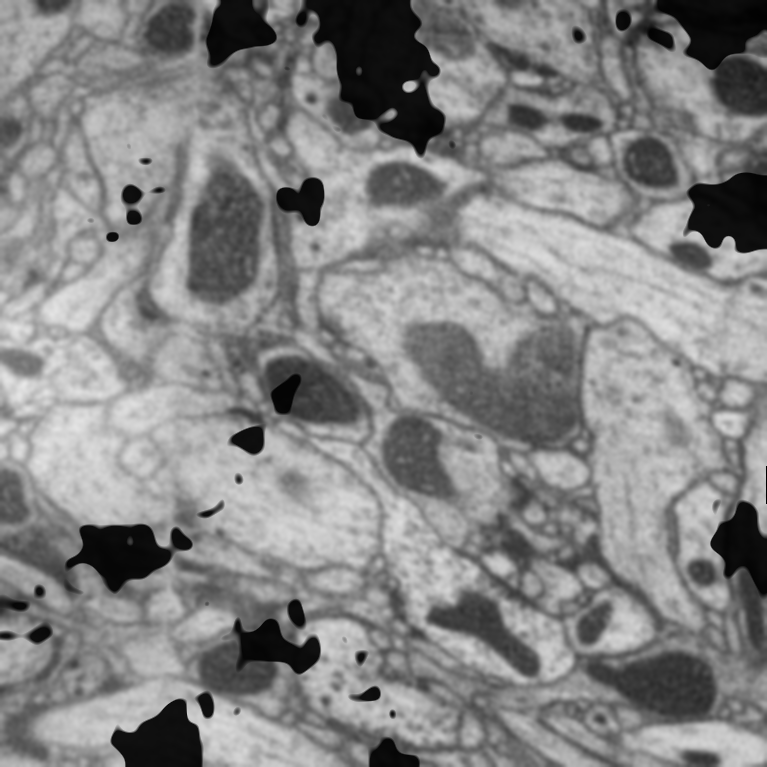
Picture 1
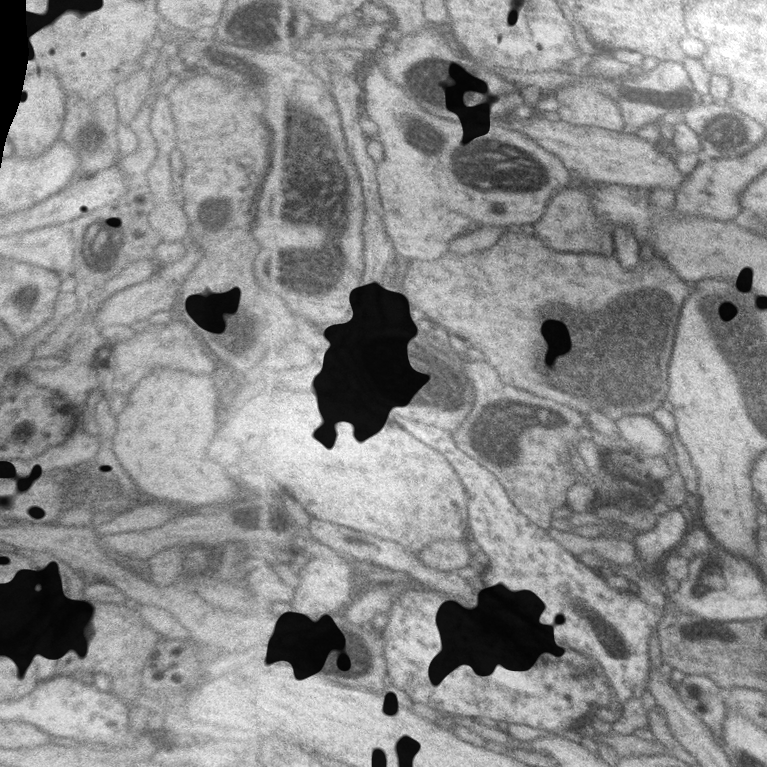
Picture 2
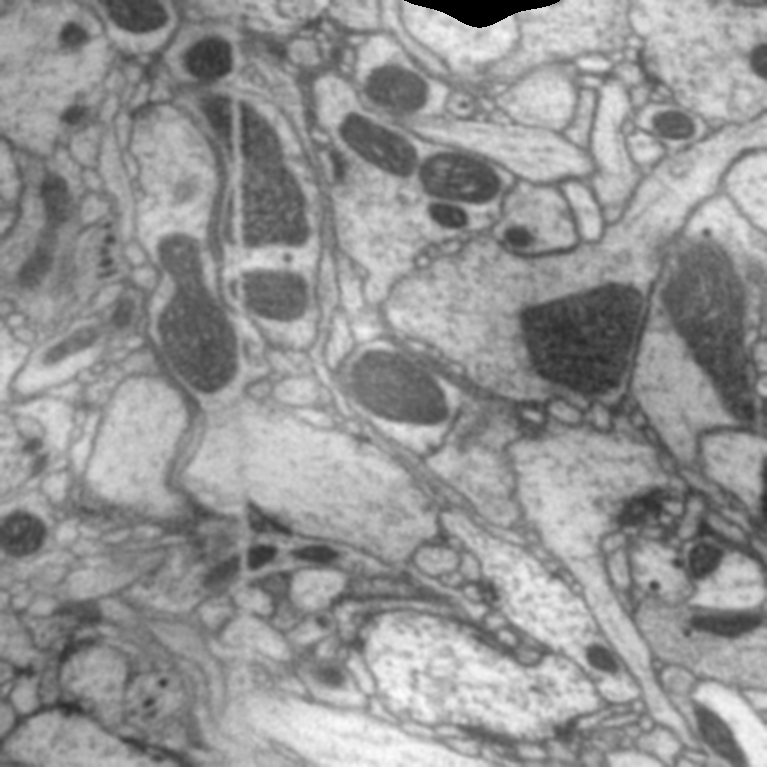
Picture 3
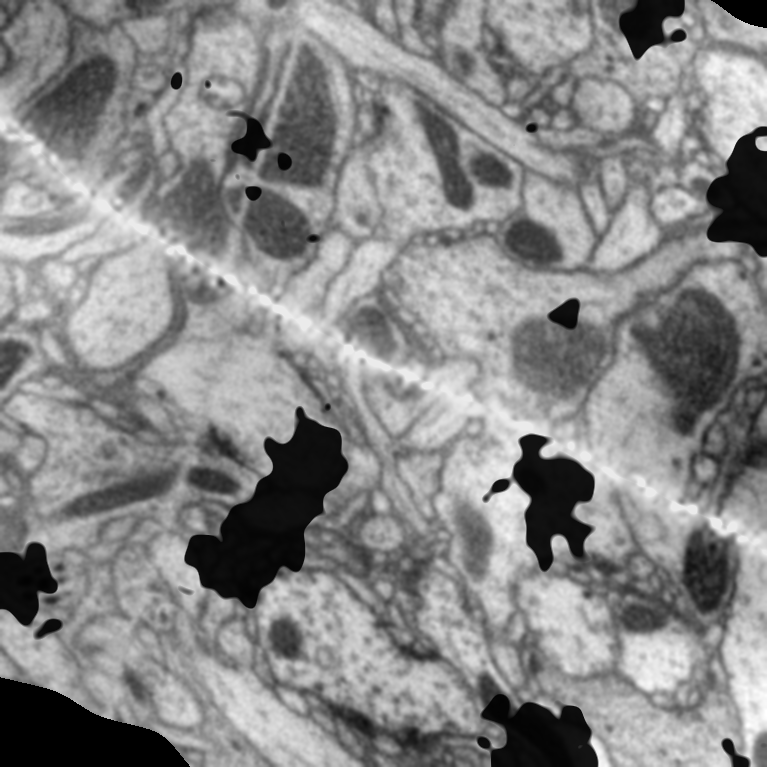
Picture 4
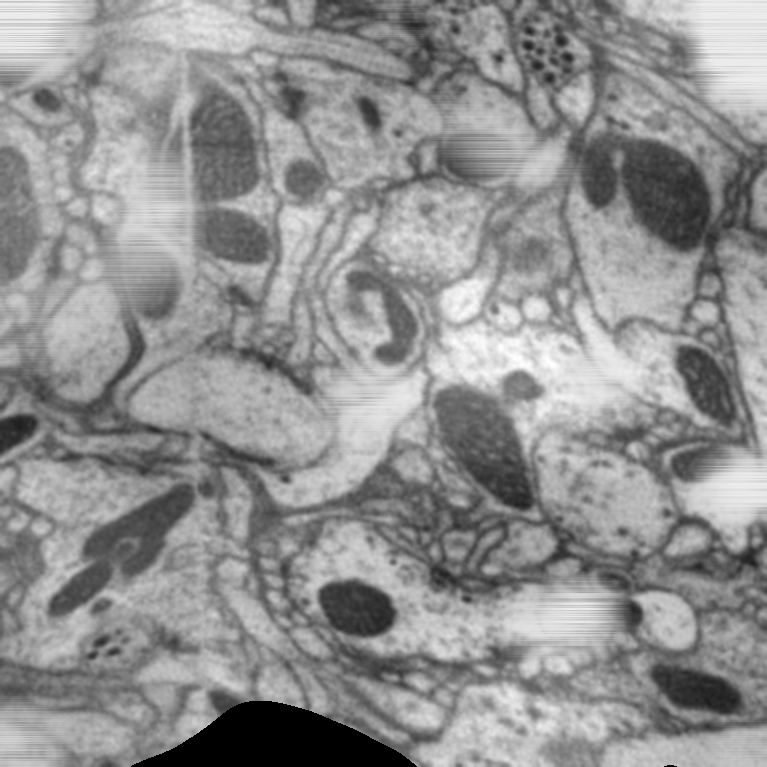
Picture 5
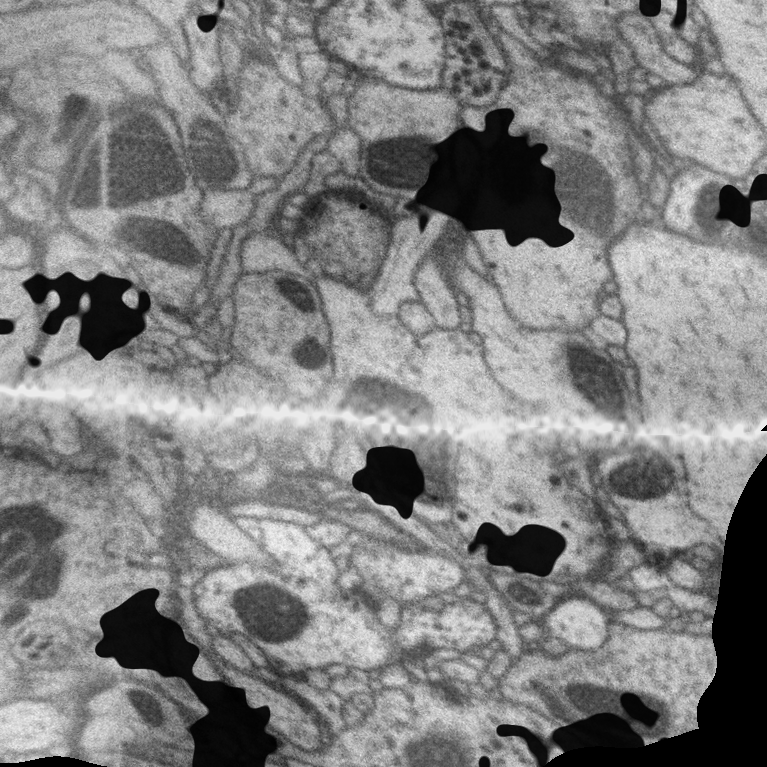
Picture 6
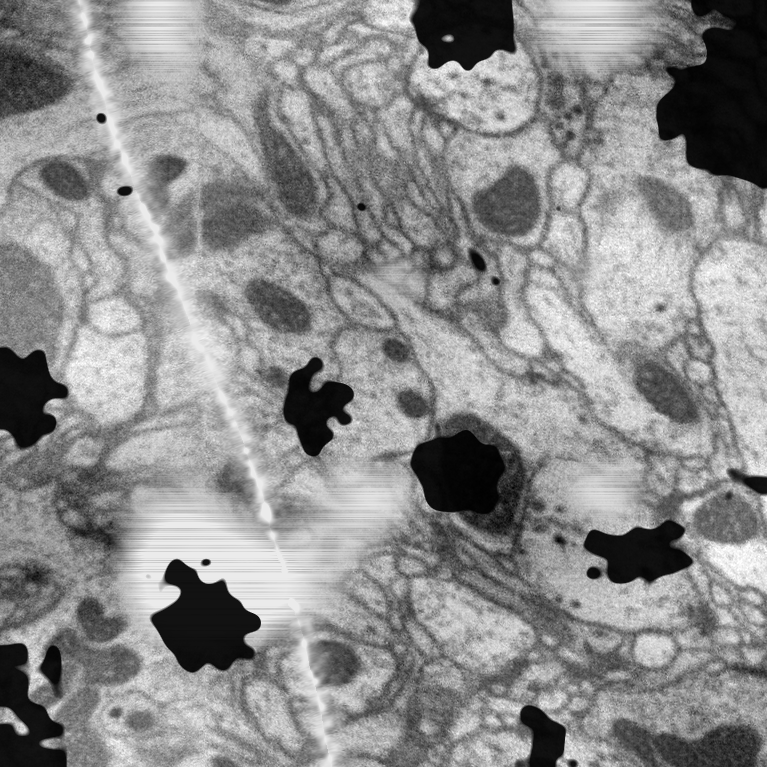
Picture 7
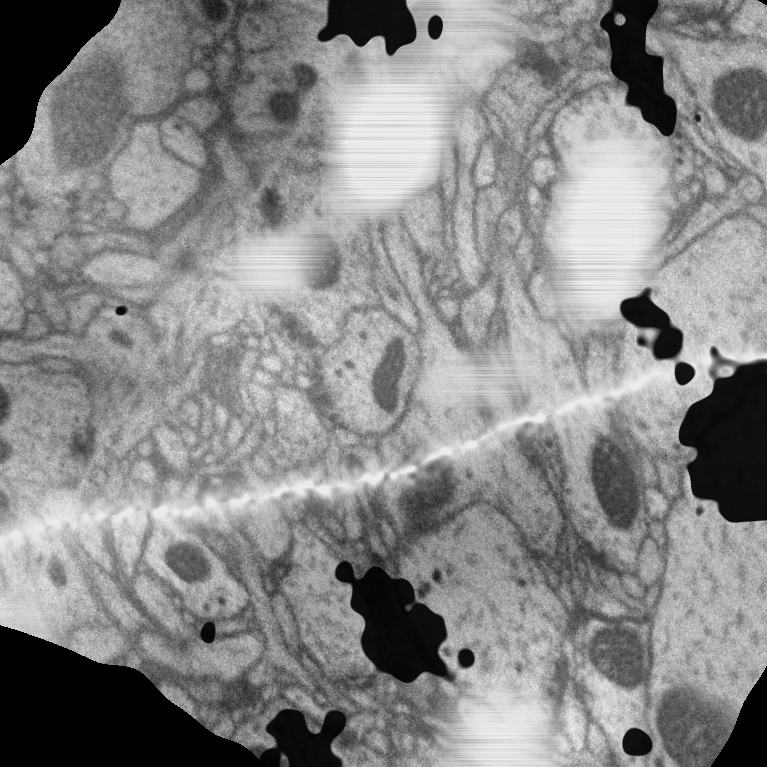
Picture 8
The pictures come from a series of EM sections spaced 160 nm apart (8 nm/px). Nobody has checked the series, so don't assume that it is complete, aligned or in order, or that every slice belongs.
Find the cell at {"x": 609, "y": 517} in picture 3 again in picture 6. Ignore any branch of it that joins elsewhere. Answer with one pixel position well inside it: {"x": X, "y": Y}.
{"x": 393, "y": 397}

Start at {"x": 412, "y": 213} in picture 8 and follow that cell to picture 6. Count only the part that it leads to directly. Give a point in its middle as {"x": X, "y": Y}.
{"x": 221, "y": 209}

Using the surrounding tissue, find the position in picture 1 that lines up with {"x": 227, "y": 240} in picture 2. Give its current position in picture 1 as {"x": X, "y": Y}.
{"x": 136, "y": 258}

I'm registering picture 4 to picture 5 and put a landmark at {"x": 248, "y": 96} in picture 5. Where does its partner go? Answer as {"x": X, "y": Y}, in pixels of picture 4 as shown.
{"x": 343, "y": 105}

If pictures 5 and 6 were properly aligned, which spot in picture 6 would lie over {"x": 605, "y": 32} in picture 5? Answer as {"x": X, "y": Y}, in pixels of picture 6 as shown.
{"x": 528, "y": 47}

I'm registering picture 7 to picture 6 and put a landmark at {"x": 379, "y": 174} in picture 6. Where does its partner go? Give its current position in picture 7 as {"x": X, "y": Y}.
{"x": 474, "y": 223}

